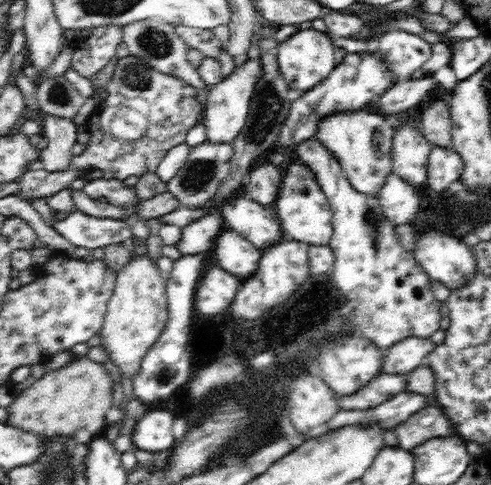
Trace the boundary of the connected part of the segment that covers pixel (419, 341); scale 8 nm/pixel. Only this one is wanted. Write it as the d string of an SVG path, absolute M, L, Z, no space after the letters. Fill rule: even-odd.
M408 337L402 339L385 350L384 360L386 362L382 366L382 372L408 375L415 368L425 364L426 356L436 346L436 343L430 338Z

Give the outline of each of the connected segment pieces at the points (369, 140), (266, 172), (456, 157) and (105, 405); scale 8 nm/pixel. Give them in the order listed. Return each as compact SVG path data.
M365 109L338 112L320 122L316 139L320 140L340 161L342 170L356 192L377 197L392 174L392 148L400 130L399 117L386 116Z
M259 160L248 174L243 194L260 206L273 206L278 200L282 180L280 168Z
M433 148L428 158L427 186L430 186L434 192L446 192L454 182L460 181L462 174L464 174L463 160L458 153L448 152L447 148Z
M86 355L77 357L74 362L58 370L49 370L42 378L22 392L15 393L9 406L6 407L6 420L4 424L19 427L20 429L36 434L41 438L60 436L75 438L80 430L102 434L107 427L105 424L106 411L112 406L112 381L100 363L90 361Z

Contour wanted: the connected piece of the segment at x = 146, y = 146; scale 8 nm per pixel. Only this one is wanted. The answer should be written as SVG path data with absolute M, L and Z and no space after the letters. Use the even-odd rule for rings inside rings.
M128 55L113 60L114 72L106 86L106 98L96 116L91 119L91 141L82 155L74 156L66 172L27 170L18 180L22 198L48 198L64 189L77 178L77 170L99 168L114 172L113 177L124 180L128 176L154 174L170 148L185 143L186 134L199 117L200 107L195 88L181 79L164 75L148 66L140 58Z

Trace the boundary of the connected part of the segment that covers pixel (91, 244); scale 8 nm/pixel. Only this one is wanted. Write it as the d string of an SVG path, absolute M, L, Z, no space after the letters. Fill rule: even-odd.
M76 209L56 221L52 230L78 248L95 250L108 244L129 242L132 235L125 220L94 218L88 210Z

